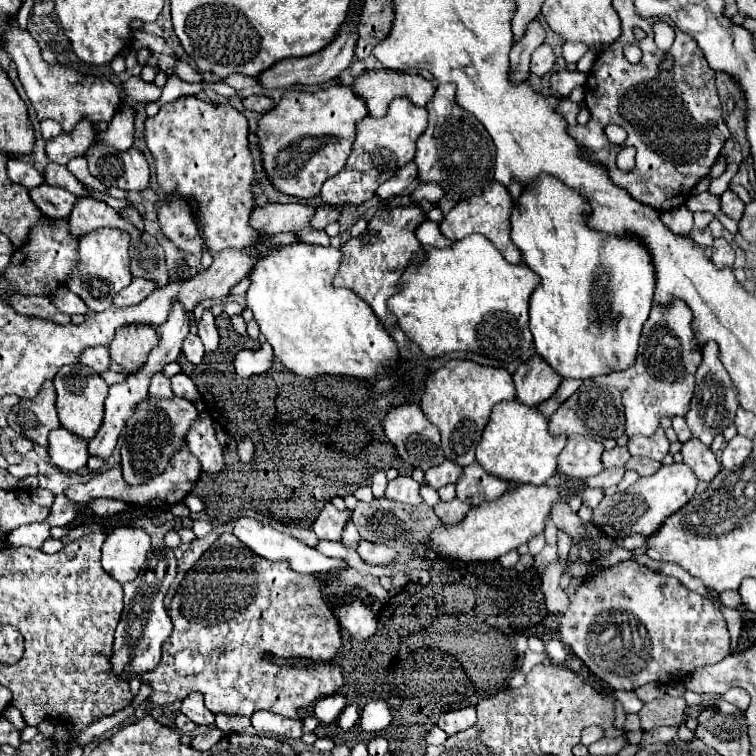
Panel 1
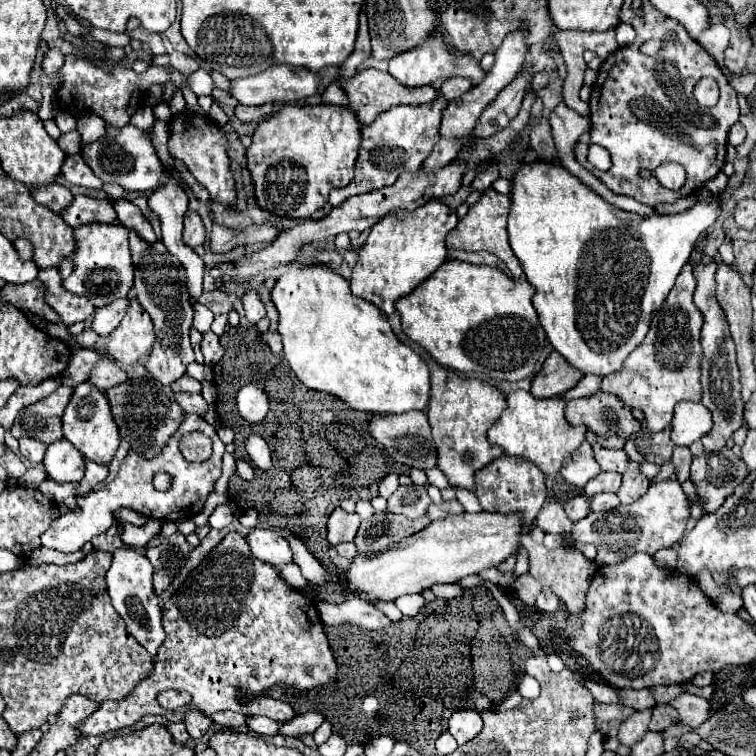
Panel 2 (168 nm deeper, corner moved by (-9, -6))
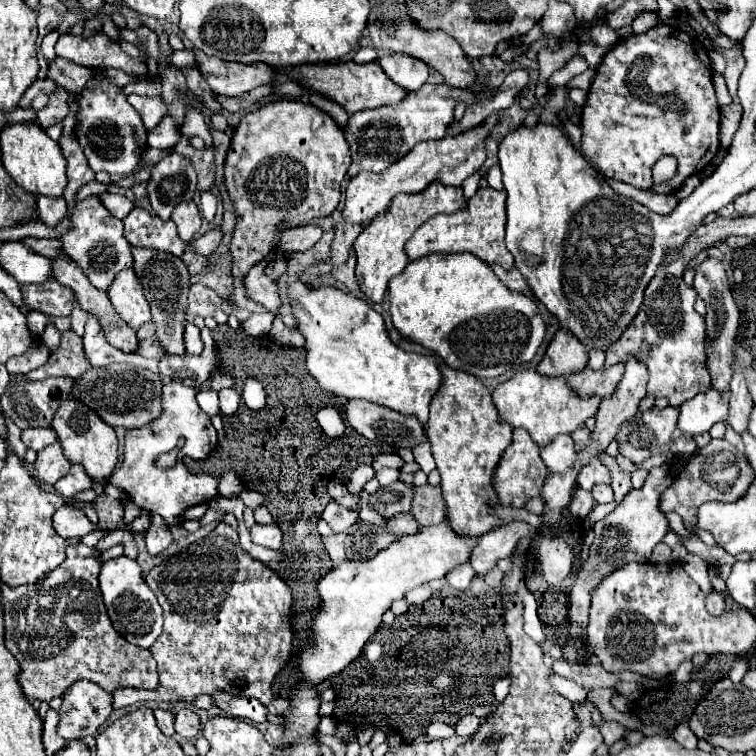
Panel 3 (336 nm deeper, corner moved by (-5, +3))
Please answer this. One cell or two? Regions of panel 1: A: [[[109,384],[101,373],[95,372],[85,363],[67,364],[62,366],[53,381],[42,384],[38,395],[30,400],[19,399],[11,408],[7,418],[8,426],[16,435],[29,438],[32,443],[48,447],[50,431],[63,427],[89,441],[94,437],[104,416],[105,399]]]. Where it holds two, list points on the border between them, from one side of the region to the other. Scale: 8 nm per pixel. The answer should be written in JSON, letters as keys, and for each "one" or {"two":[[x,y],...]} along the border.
{"A":{"two":[[53,381],[52,385],[56,395],[55,410],[61,426]]}}

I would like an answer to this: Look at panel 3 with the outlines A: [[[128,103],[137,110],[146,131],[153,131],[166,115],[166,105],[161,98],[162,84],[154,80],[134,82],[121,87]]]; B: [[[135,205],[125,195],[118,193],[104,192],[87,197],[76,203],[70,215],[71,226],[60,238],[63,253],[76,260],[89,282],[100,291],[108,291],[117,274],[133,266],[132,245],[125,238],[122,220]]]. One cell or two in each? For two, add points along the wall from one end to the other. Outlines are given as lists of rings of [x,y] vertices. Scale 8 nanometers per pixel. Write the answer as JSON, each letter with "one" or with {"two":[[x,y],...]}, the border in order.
{"A":{"two":[[159,96],[142,96],[131,93],[126,97]]},"B":{"two":[[98,196],[97,198],[100,202],[121,220]]}}

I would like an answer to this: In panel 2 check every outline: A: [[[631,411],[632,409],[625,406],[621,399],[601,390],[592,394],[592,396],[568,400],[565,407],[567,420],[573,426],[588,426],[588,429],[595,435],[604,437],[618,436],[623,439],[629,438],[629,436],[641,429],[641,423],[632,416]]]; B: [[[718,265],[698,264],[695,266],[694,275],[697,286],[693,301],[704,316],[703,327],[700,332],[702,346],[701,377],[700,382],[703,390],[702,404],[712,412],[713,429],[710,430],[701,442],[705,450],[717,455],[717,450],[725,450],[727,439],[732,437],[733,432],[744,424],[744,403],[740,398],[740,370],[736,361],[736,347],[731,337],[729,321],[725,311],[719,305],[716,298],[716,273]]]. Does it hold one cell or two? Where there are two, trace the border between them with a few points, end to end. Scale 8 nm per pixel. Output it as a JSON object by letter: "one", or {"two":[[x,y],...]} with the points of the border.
{"A":"one","B":"one"}

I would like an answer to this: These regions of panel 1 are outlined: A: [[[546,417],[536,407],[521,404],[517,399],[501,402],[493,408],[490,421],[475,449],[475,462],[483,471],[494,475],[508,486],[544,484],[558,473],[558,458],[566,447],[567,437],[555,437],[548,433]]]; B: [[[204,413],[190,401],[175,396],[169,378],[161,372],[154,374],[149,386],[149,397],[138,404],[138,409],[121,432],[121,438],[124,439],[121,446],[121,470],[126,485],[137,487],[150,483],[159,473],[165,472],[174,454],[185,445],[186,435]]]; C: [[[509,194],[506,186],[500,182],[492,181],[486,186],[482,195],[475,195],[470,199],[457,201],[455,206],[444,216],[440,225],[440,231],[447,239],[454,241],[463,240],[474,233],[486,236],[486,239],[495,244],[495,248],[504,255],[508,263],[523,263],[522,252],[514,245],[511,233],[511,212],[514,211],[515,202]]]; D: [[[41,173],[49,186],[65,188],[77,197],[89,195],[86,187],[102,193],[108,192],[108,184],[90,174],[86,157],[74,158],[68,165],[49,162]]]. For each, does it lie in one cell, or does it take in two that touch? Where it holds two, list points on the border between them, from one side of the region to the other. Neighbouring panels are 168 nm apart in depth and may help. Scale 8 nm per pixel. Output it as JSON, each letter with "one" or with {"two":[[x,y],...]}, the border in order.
{"A":"one","B":{"two":[[175,396],[167,399],[148,398]]},"C":"one","D":{"two":[[67,165],[67,169],[85,187]]}}

